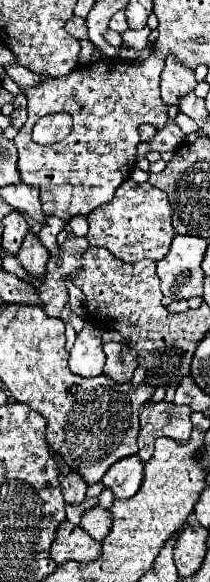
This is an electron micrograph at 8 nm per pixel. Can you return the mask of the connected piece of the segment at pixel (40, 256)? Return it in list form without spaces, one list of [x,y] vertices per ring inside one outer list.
[[[30,230],[30,234],[24,238],[22,248],[18,252],[18,262],[22,262],[26,272],[34,272],[34,276],[42,280],[42,268],[46,268],[48,258],[50,252],[42,246],[40,238]]]

